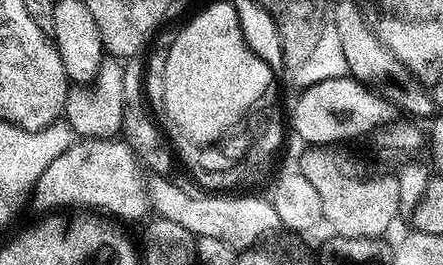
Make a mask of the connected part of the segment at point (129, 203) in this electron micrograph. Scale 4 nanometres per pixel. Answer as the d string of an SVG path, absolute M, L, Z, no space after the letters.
M89 138L76 140L45 171L41 171L41 179L37 179L33 194L33 205L43 211L59 211L64 207L82 207L87 211L98 211L103 215L110 215L120 222L142 222L149 213L149 193L145 188L145 177L141 174L141 165L136 160L133 151L122 139L107 140L105 138Z

